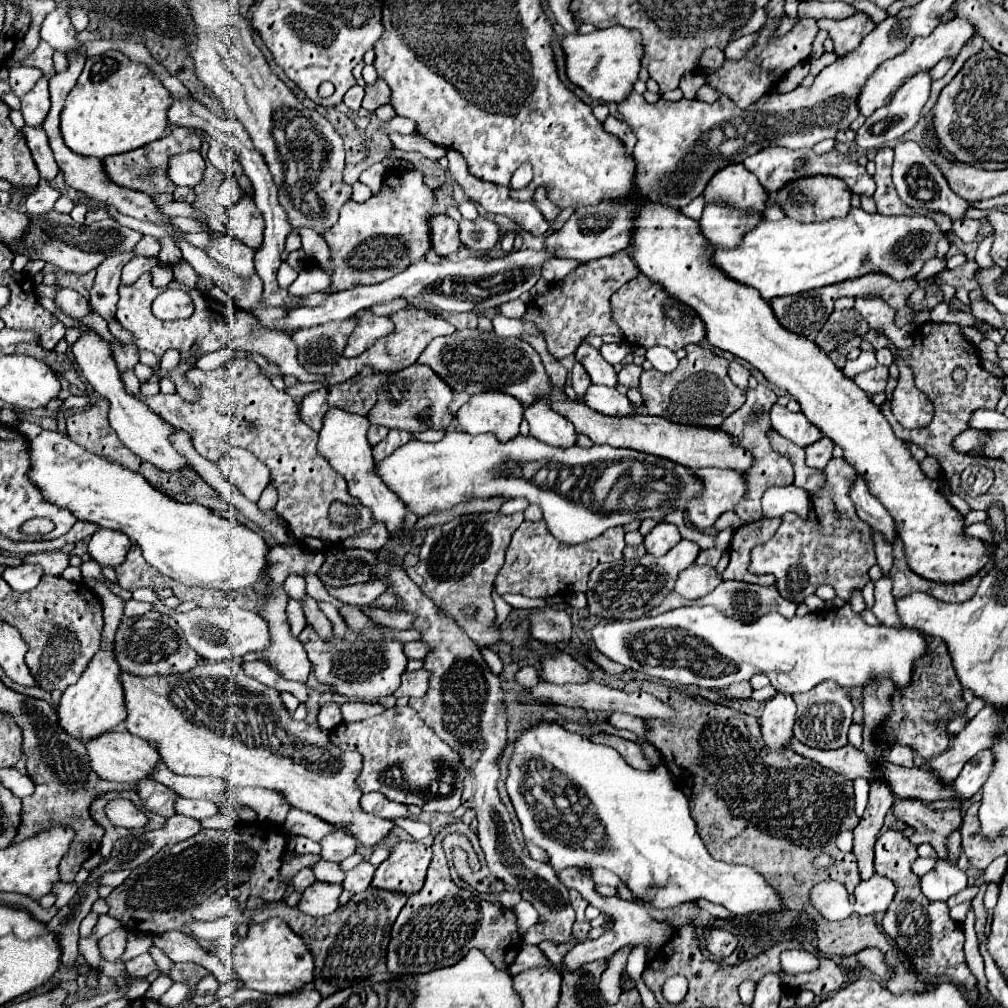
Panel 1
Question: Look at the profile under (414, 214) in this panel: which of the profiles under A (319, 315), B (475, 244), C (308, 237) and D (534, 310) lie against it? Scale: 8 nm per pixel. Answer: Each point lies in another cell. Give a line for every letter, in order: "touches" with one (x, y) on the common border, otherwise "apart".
A: touches (377, 283)
B: apart
C: touches (328, 248)
D: apart

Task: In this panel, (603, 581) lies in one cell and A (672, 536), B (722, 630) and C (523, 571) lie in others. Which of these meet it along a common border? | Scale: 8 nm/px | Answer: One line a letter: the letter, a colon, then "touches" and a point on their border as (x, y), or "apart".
A: touches (665, 553)
B: touches (624, 618)
C: touches (595, 567)

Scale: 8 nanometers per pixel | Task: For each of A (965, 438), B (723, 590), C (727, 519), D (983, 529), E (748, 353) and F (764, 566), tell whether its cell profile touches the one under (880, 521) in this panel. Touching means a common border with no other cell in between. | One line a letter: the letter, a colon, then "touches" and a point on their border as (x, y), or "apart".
A: apart
B: apart
C: apart
D: apart
E: touches (880, 503)
F: touches (855, 509)

